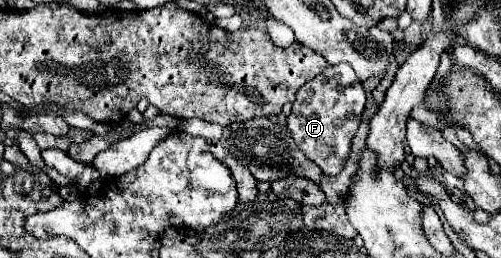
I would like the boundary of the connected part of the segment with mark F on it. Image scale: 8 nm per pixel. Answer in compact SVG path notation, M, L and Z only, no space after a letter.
M349 64L327 66L325 72L309 80L297 92L293 112L287 118L287 128L291 130L295 144L311 162L315 162L323 170L323 174L337 176L343 170L351 152L351 138L355 136L361 122L365 98L365 90Z

